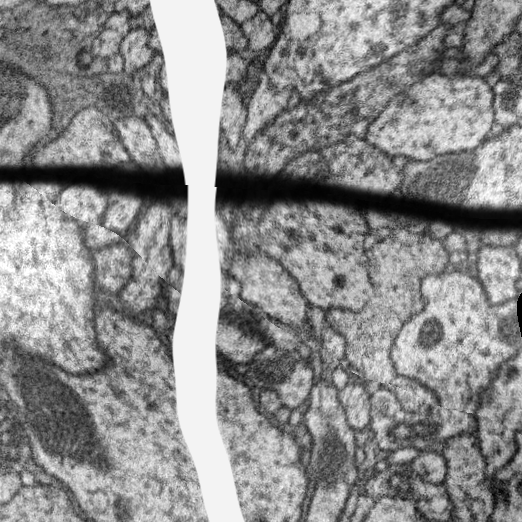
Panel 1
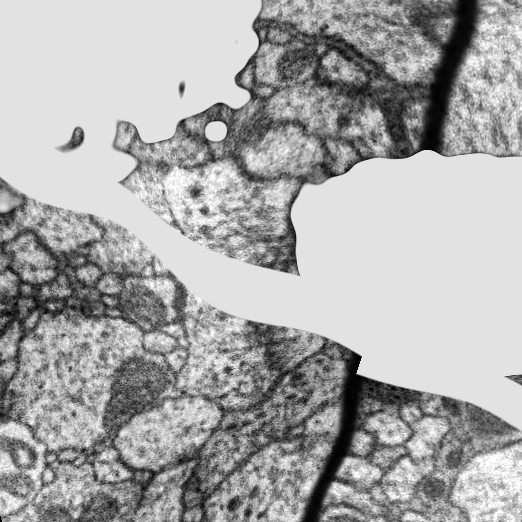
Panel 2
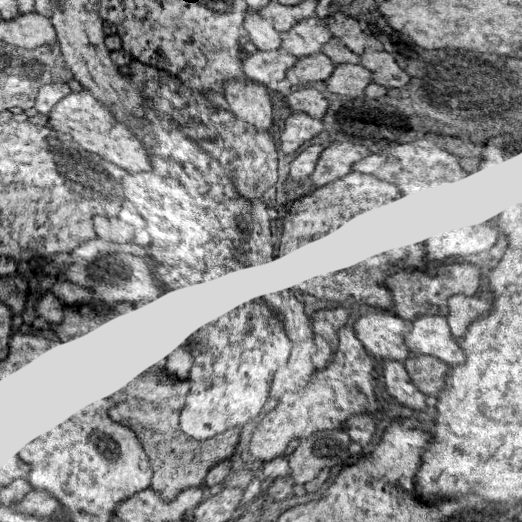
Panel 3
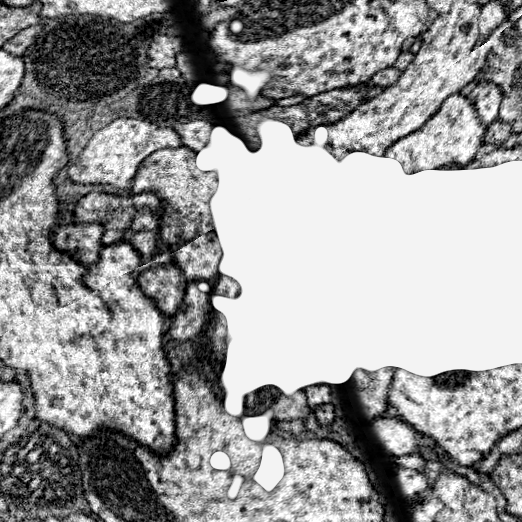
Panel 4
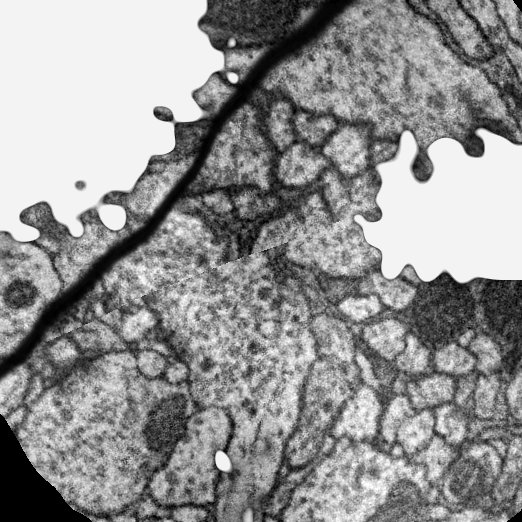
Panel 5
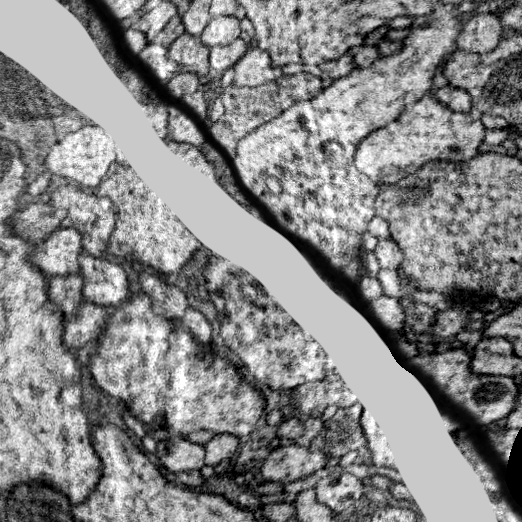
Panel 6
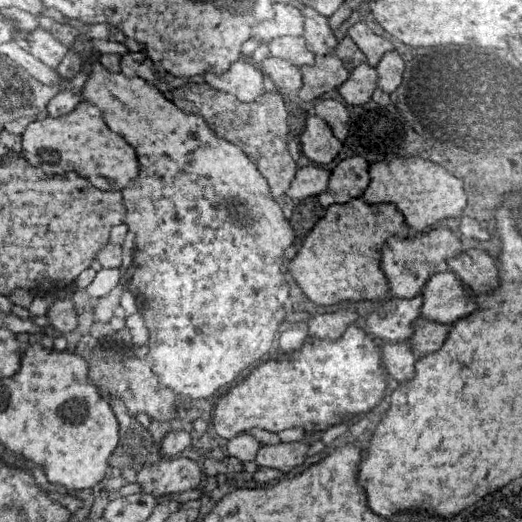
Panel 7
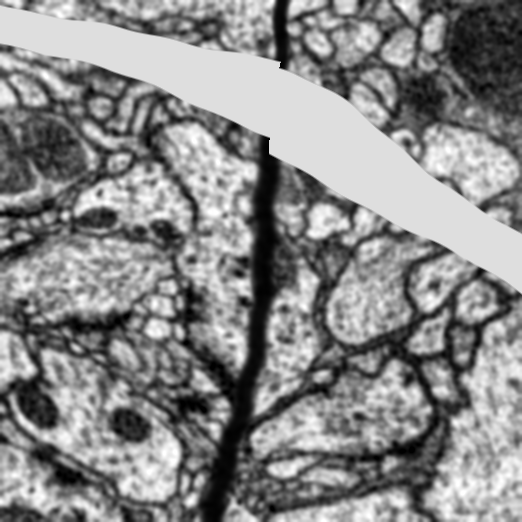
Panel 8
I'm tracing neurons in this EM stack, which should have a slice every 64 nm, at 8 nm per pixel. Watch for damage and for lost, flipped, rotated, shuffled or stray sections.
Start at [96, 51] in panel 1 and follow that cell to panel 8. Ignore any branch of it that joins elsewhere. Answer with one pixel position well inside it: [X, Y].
[431, 34]

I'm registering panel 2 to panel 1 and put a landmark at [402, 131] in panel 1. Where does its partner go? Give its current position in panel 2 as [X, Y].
[191, 416]

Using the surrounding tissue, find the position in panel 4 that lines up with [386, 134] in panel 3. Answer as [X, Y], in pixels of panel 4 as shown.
[157, 113]

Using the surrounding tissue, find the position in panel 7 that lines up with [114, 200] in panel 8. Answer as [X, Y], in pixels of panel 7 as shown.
[61, 138]

